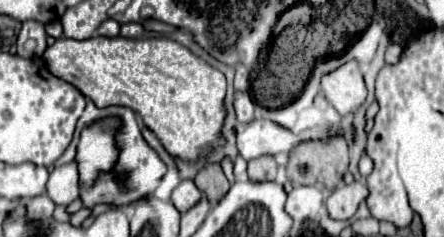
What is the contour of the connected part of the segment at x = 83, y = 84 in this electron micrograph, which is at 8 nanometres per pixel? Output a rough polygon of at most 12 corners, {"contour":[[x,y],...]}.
{"contour":[[59,37],[51,75],[171,157],[223,143],[225,75],[167,37]]}

